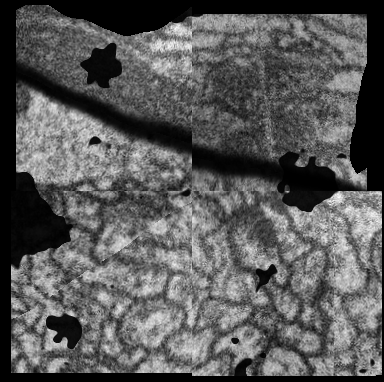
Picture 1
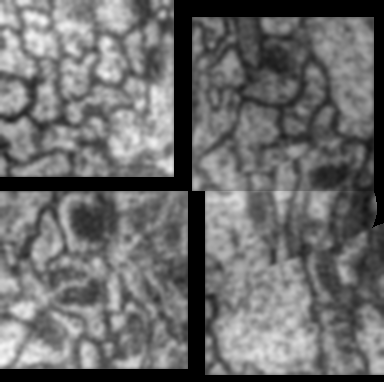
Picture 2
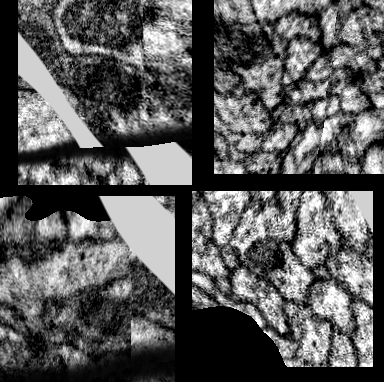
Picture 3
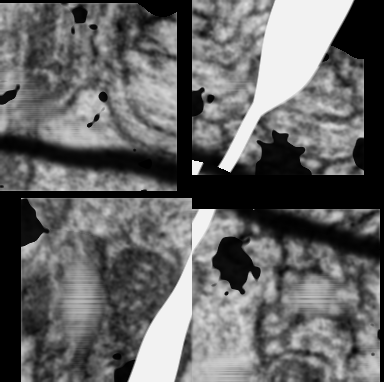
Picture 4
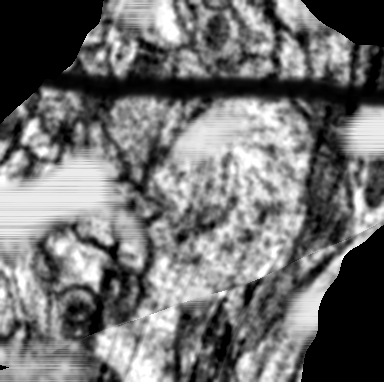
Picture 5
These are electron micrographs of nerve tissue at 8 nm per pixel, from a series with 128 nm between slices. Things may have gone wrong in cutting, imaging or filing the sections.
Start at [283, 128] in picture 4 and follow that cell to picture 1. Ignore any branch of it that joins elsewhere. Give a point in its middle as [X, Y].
[312, 220]

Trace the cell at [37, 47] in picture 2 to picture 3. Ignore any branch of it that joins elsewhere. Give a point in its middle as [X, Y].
[383, 88]

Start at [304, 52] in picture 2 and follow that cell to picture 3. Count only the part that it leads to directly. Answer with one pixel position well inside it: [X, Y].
[250, 53]

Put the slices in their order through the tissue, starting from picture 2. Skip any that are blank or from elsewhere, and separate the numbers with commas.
2, 1, 3, 5, 4

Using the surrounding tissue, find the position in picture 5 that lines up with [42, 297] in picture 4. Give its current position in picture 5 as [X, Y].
[262, 380]

